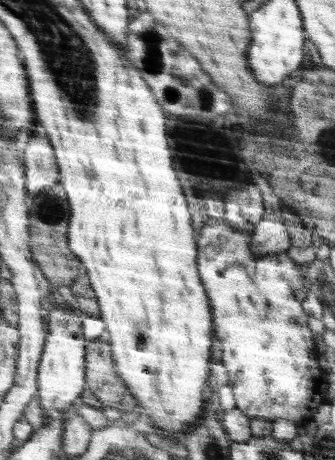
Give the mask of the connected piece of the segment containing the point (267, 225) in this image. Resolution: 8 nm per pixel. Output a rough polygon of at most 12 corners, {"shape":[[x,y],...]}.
{"shape":[[266,214],[254,228],[250,252],[261,261],[287,252],[290,236],[282,218]]}

